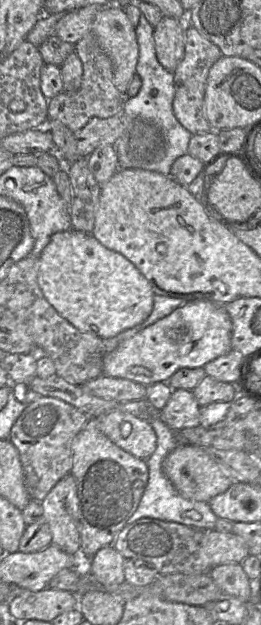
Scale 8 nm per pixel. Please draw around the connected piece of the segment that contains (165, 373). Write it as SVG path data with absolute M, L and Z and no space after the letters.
M207 299L187 301L170 315L148 326L103 357L103 375L145 386L167 383L181 368L200 368L232 351L232 321L221 304Z

